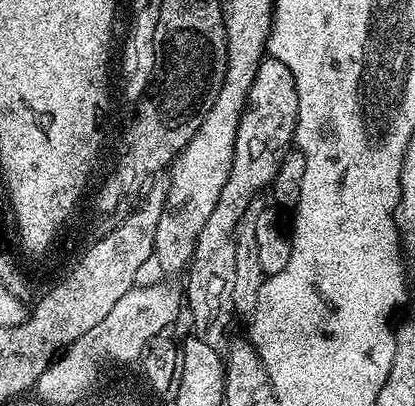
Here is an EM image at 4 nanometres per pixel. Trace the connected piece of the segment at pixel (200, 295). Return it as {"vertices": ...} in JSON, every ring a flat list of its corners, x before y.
{"vertices":[[271,57,260,60,258,73,254,73,254,81,250,85,250,93,246,97,246,105,242,109,242,117,238,121,238,137,234,141,234,155,226,183,222,185,222,193,218,193,218,205,210,212,210,217,206,217,206,226,202,228,202,233,198,233,196,248,192,254,192,261,186,268,188,275,188,291,186,287,186,311,192,314,192,327,195,338,206,341,210,349,221,353,227,352,230,344,228,337,228,315,233,310,231,293,234,286,235,271,235,227,246,213,248,207,257,202,256,194,260,190,267,188,272,179,278,173,280,160,284,158,286,152,293,146,296,137,296,122,298,121,298,89,294,85,294,75,282,61]]}

